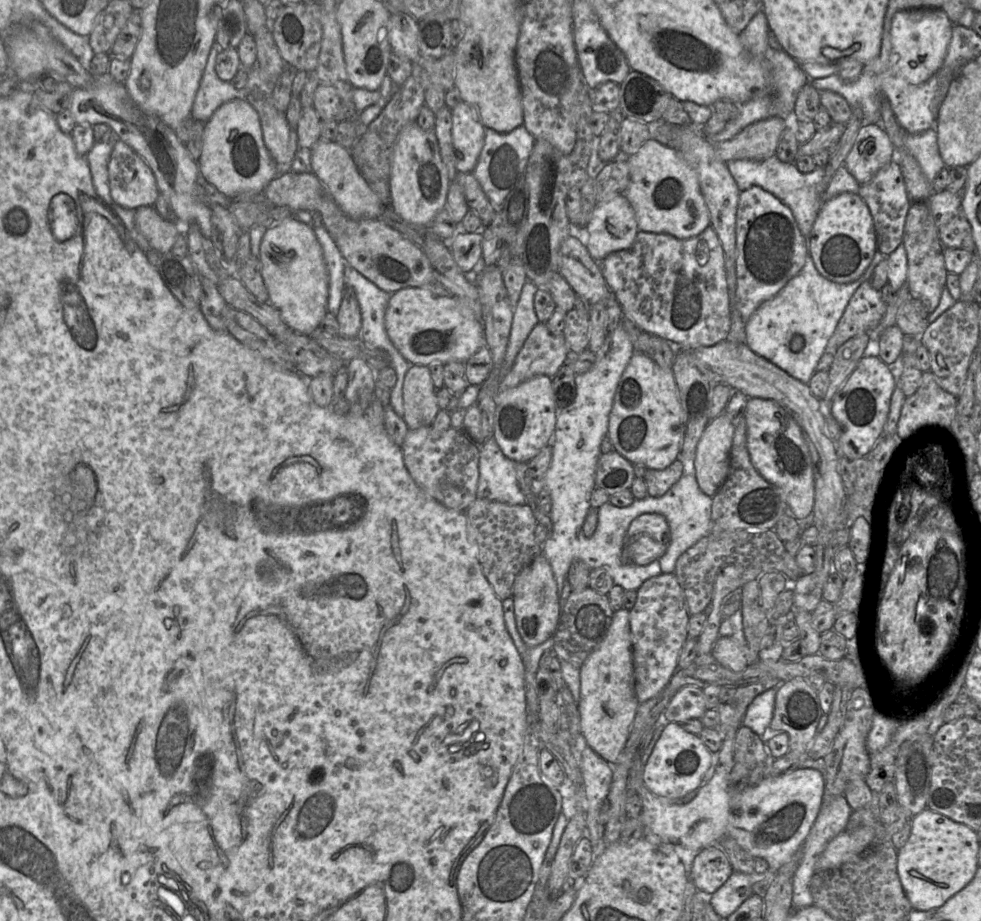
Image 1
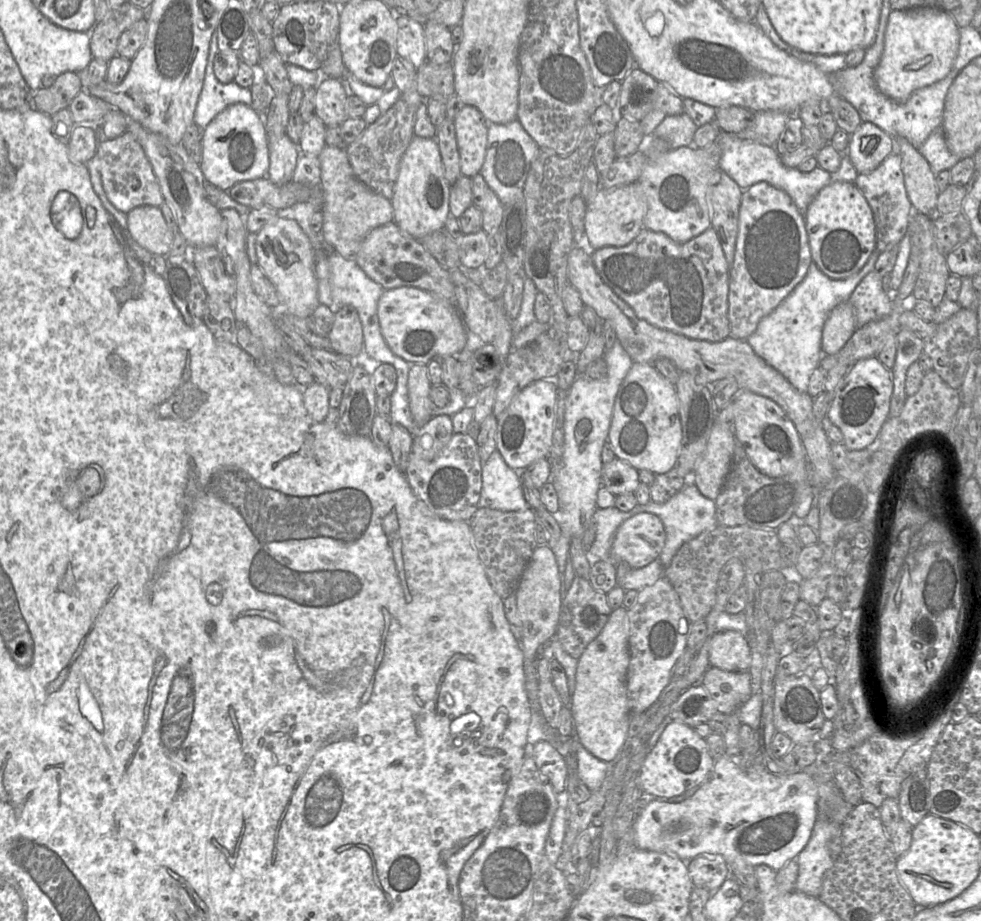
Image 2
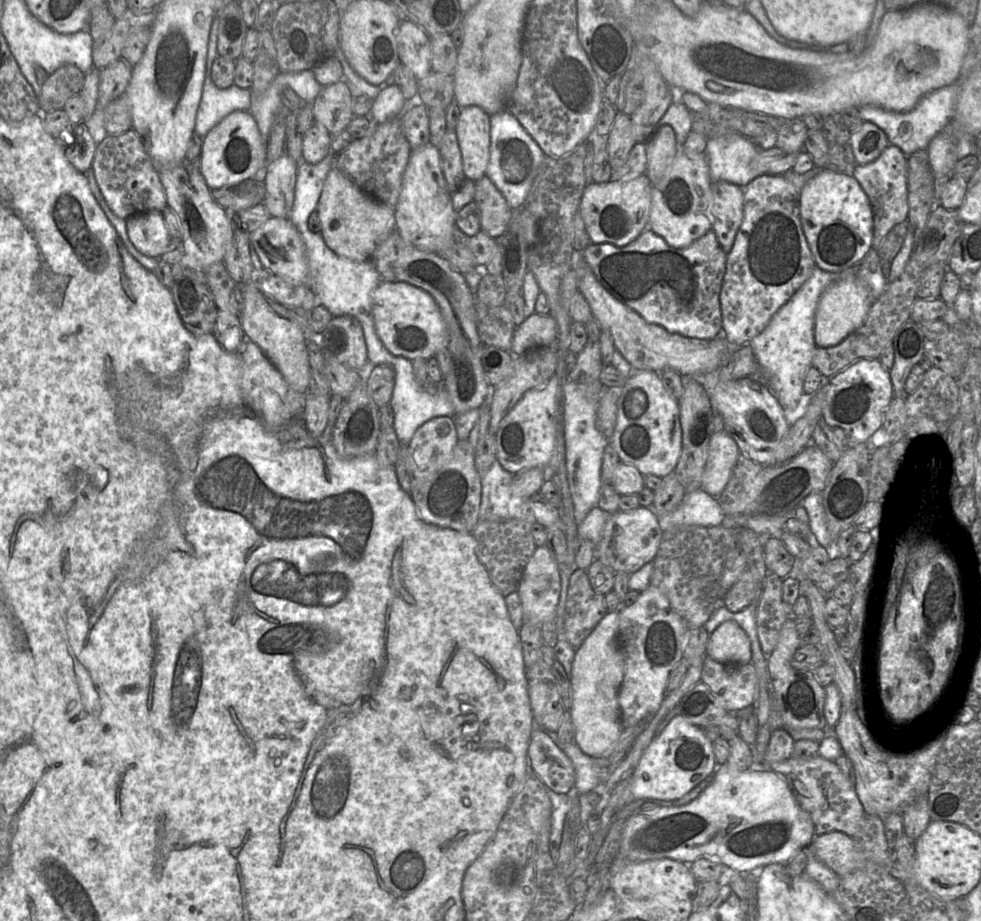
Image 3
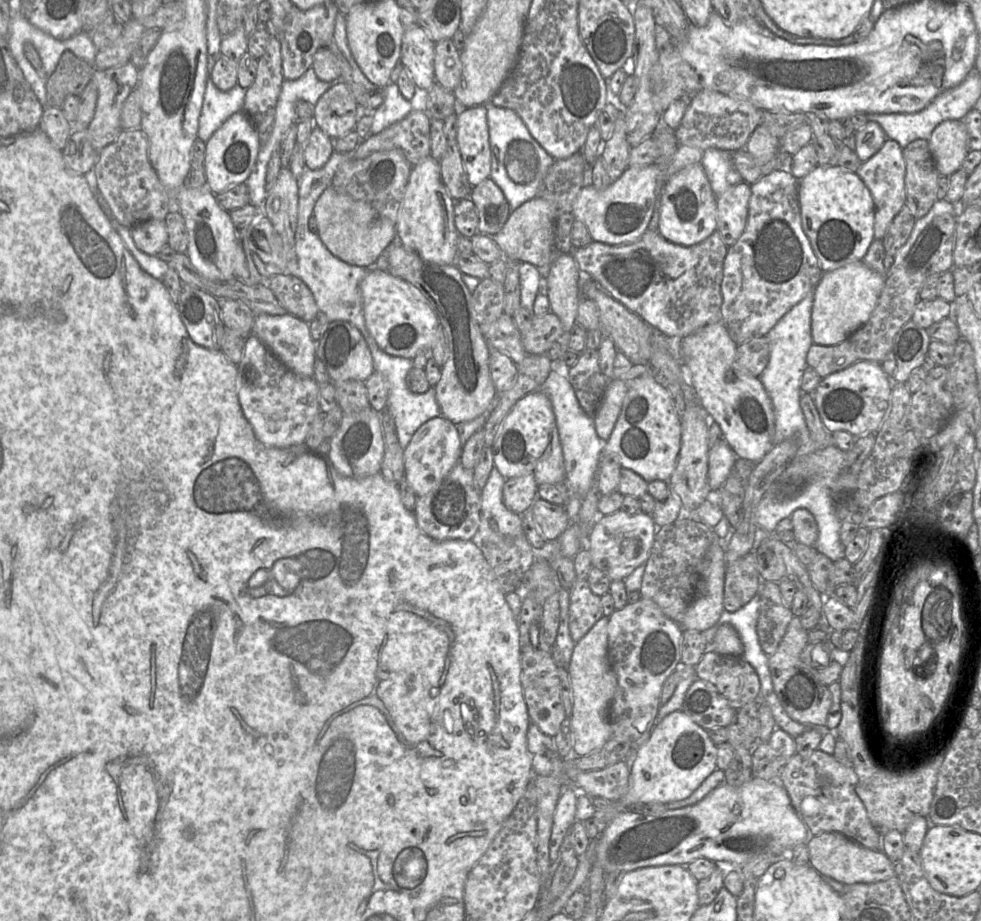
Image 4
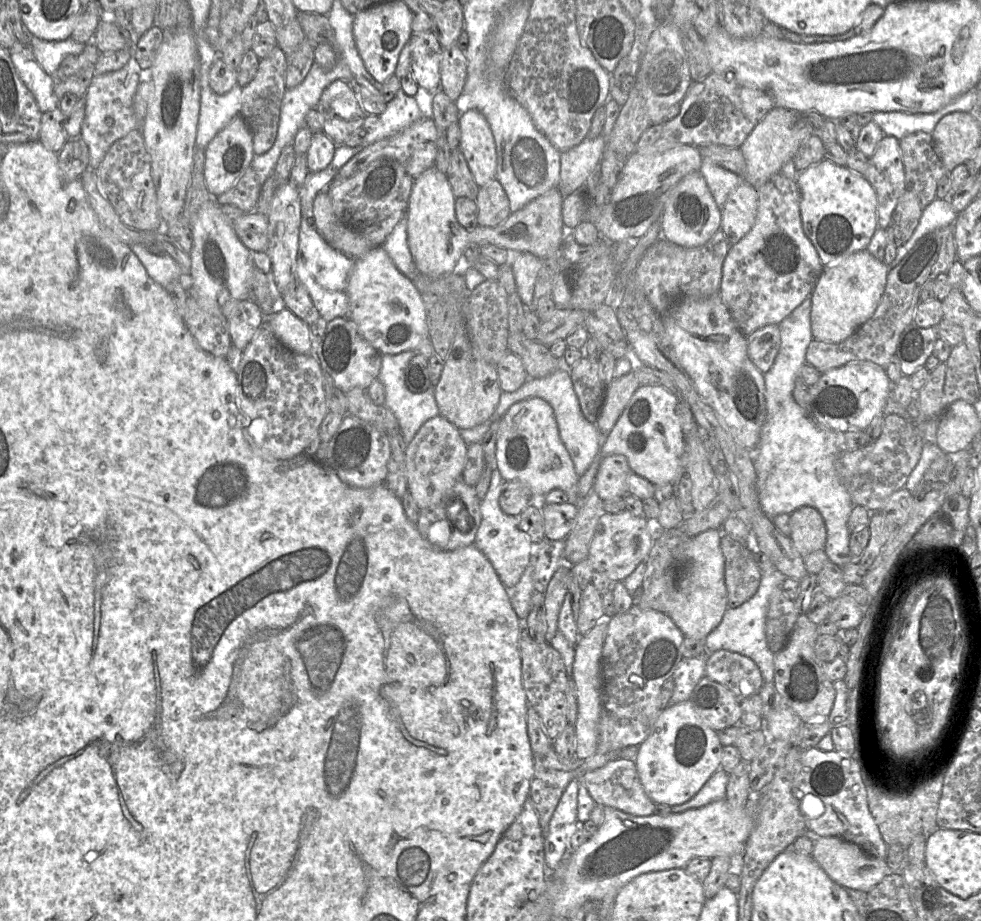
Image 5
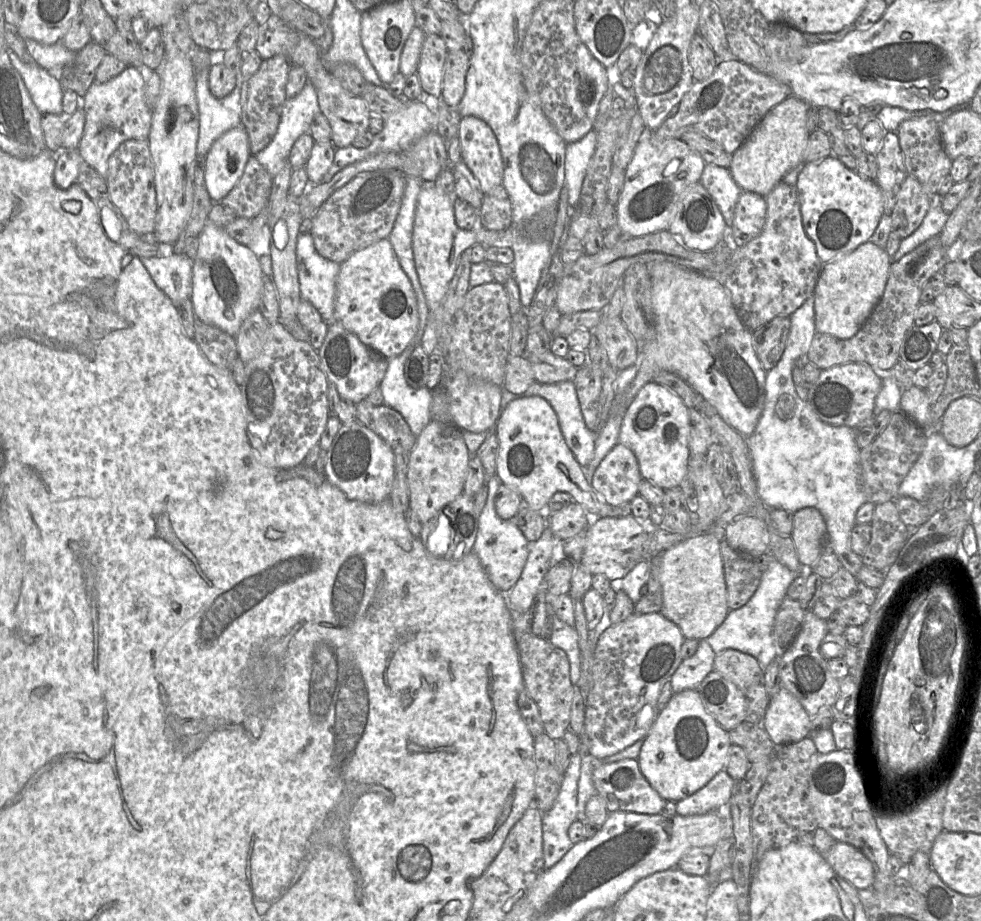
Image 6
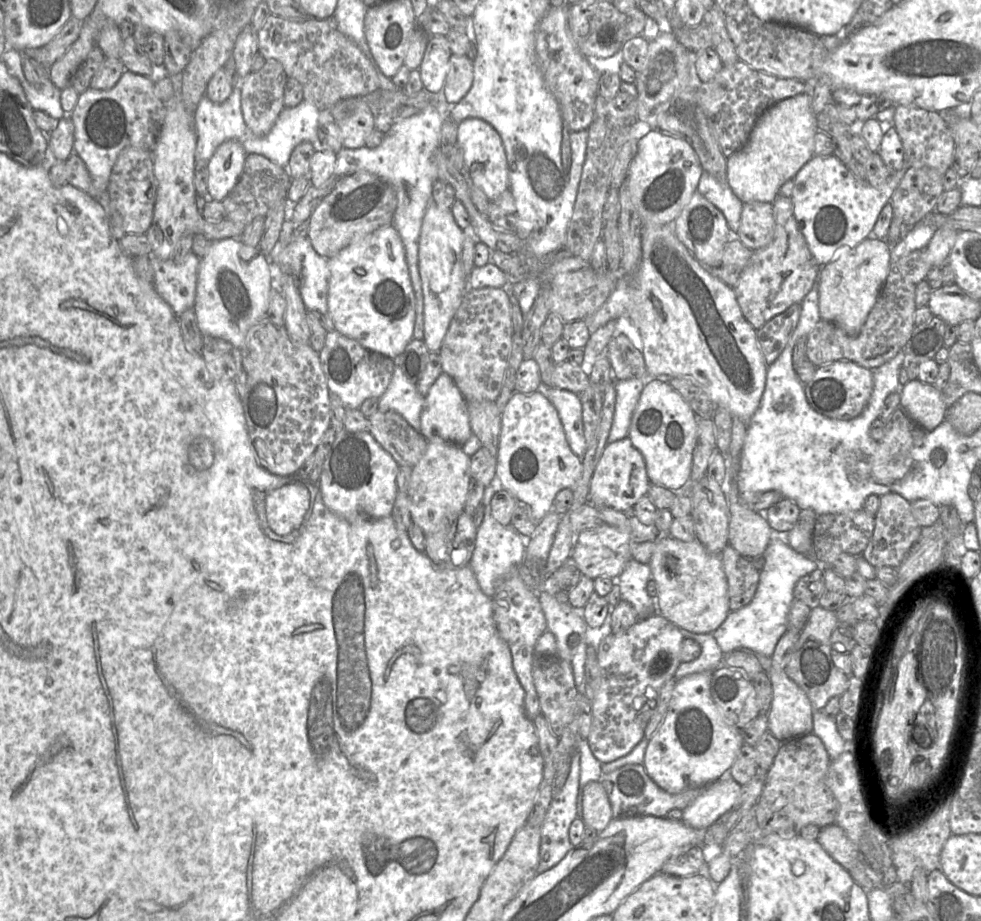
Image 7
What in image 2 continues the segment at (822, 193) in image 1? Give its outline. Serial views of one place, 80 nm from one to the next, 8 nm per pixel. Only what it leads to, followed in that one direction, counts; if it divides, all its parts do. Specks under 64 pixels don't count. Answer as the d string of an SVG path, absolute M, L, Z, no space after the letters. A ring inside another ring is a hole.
M719 132L715 142L721 150L721 157L718 168L724 171L742 190L746 190L759 182L766 182L771 186L787 193L795 206L804 217L810 203L819 191L831 181L842 181L855 183L858 172L853 166L847 152L842 152L840 168L830 174L816 166L812 171L802 173L797 168L789 168L782 164L780 156L774 147L769 147L746 140L737 136L738 133Z

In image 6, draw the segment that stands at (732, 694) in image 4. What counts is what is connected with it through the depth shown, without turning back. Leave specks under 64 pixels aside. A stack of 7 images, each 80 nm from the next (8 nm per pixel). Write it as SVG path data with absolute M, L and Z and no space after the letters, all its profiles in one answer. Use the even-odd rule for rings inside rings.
M728 649L716 655L714 671L735 684L742 692L763 682L765 669L752 655Z

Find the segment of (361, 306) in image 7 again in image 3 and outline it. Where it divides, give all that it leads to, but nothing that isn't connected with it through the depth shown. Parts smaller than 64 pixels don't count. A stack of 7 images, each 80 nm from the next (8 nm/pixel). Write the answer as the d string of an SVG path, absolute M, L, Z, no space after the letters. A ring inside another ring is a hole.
M382 280L372 292L371 300L376 333L392 354L411 361L417 358L428 360L434 357L439 350L447 348L448 332L445 322L439 307L428 292L407 282L387 282Z

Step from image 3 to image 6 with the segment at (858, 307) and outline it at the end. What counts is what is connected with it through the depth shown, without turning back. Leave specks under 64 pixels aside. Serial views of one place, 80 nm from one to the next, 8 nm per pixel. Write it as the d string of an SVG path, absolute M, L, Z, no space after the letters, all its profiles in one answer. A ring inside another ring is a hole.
M871 241L823 264L814 289L815 330L839 339L850 339L860 330L881 299L892 258Z

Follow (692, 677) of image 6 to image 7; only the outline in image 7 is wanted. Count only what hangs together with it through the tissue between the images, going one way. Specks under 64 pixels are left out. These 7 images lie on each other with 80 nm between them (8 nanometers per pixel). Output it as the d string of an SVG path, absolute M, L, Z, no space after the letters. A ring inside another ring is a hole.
M689 633L686 637L693 638L699 643L701 655L691 662L682 662L679 665L674 675L676 681L694 673L714 671L722 665L725 654L712 633Z

